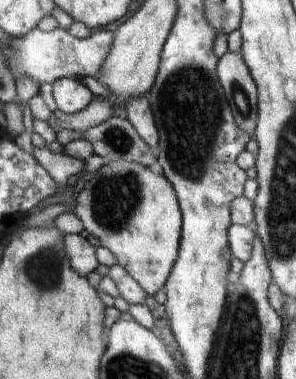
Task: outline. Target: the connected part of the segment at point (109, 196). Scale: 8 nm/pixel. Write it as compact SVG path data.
M115 160L97 169L95 176L79 185L76 193L73 207L66 203L50 204L30 215L22 227L50 228L59 214L73 212L84 229L113 253L118 264L148 295L157 294L166 286L181 242L182 214L169 180L143 164Z

